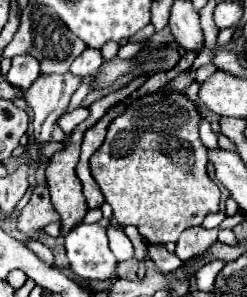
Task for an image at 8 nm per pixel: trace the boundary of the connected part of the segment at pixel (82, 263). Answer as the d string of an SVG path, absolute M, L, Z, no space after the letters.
M78 224L66 234L70 268L84 280L106 280L114 274L118 260L108 248L106 228L100 224Z

